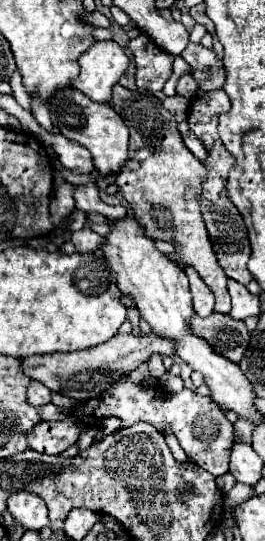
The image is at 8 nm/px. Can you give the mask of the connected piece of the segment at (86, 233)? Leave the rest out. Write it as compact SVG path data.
M80 229L76 233L72 233L72 243L76 245L78 253L92 253L100 247L102 237L98 233L94 233L92 229Z

